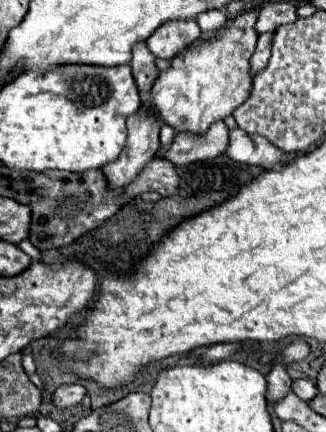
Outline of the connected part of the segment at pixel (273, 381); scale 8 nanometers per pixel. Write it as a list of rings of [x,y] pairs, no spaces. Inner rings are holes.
[[[275,363],[271,373],[267,375],[267,403],[275,405],[279,399],[283,399],[283,395],[287,395],[289,389],[291,389],[291,379],[285,367],[281,363]]]

